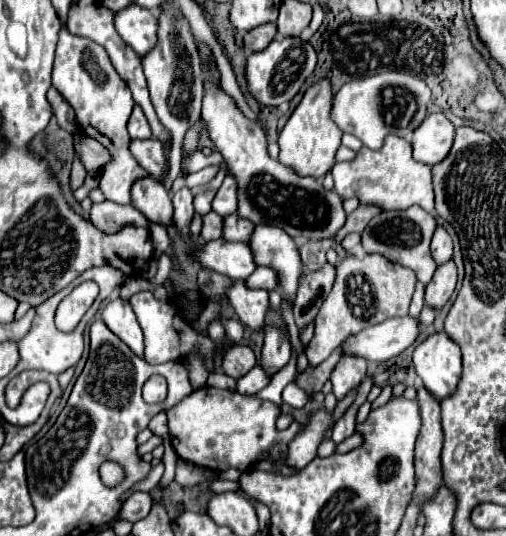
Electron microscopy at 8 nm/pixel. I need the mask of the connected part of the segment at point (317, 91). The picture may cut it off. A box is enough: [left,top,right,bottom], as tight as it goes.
[279,79,343,179]

